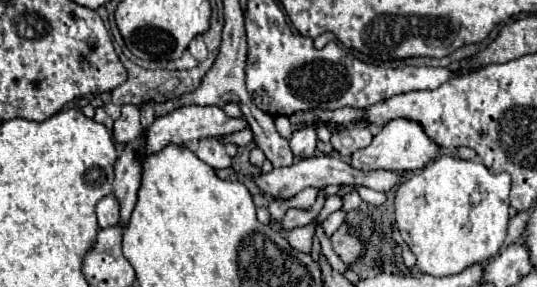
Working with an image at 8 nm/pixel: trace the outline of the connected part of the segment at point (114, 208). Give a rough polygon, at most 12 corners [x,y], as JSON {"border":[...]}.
{"border":[[106,196],[96,204],[99,228],[118,224],[118,202]]}

